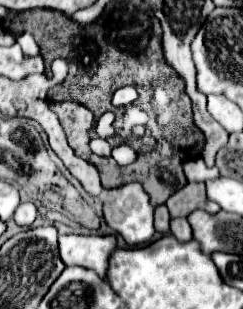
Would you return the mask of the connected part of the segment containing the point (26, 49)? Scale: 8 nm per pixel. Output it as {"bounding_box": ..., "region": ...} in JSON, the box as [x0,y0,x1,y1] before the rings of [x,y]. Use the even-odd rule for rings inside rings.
{"bounding_box":[20,32,40,58],"region":[[[28,32],[22,34],[22,38],[20,38],[20,48],[22,48],[22,52],[24,52],[28,58],[34,58],[34,56],[40,54],[40,48],[38,48],[34,36],[30,36]]]}

